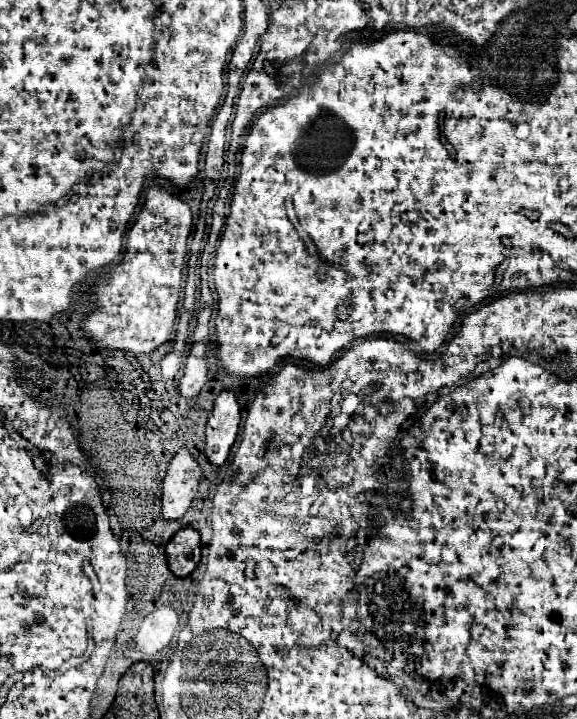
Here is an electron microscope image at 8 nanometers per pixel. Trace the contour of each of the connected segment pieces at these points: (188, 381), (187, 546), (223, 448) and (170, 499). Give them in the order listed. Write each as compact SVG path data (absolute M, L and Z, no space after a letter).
M197 338L199 342L195 342L191 346L191 352L187 356L185 368L183 368L183 376L179 380L179 394L187 400L197 398L203 384L207 382L207 340Z
M187 526L183 530L179 530L169 544L165 546L167 552L167 564L169 570L177 576L177 578L185 578L189 576L199 560L201 560L201 542L199 542L199 534Z
M233 390L221 392L205 424L205 456L213 466L225 464L239 432L239 420L239 404Z
M181 448L177 456L171 460L169 470L163 478L163 494L161 494L161 518L175 522L181 520L187 508L191 506L199 478L201 478L201 466L199 462L187 452L187 448Z

